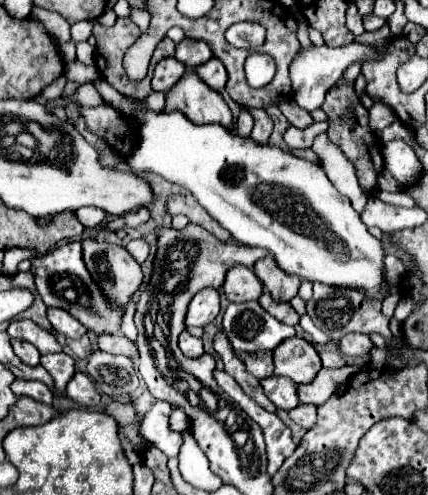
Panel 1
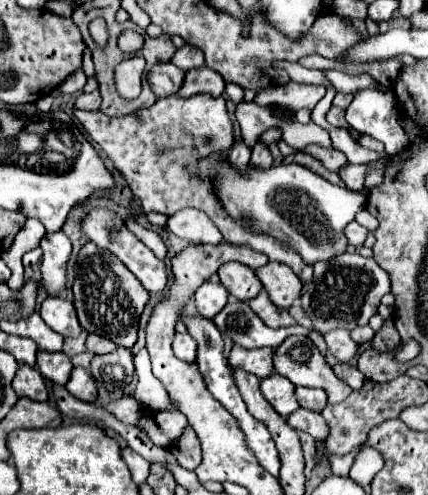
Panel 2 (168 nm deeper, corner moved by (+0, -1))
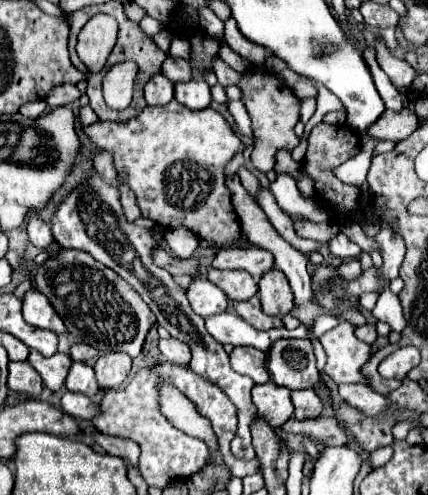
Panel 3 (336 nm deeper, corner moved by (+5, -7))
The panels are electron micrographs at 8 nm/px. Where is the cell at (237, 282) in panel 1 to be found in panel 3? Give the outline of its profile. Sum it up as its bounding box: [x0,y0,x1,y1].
[208,269,258,301]

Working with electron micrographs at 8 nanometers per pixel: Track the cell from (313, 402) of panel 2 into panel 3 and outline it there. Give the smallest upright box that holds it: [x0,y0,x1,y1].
[292,391,322,419]

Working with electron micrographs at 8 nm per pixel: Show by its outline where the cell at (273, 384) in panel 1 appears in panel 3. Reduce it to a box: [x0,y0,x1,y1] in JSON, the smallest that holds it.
[252,381,294,429]

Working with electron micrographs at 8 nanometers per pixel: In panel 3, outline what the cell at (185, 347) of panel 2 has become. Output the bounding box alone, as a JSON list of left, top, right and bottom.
[158,337,190,365]

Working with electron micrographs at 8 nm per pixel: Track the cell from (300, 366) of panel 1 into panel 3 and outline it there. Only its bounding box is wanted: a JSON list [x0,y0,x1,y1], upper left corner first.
[268,339,332,401]

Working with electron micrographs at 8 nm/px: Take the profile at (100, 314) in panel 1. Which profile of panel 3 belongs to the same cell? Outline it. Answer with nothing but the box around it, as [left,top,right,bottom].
[28,217,54,249]

